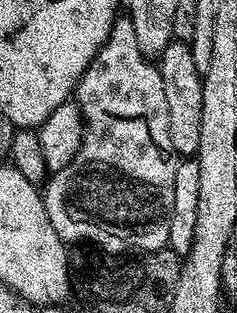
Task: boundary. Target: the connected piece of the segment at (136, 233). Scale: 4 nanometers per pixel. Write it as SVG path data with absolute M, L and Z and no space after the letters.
M120 16L111 26L106 43L97 51L97 55L81 75L79 84L75 87L73 100L83 117L83 141L70 163L63 169L54 170L46 182L47 189L42 190L45 211L49 215L49 223L53 223L53 231L57 231L57 235L65 243L88 241L91 245L100 245L103 248L102 252L107 255L127 255L132 251L148 253L154 249L164 248L169 239L169 219L173 211L173 179L177 179L180 158L173 151L173 143L169 140L169 106L165 103L165 86L161 84L159 66L144 55L141 47L137 47L137 34L133 31L130 17Z

